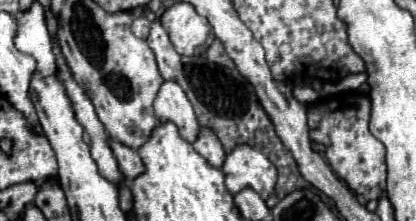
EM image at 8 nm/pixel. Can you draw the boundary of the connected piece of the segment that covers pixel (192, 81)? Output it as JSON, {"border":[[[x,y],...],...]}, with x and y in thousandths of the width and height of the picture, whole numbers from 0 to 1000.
{"border":[[[380,90],[365,100],[365,136],[361,136],[361,163],[356,163],[356,208],[375,244],[375,281],[380,281],[389,353],[394,362],[418,362],[438,389],[438,407],[447,416],[452,452],[466,480],[466,507],[471,507],[471,534],[476,534],[481,570],[505,579],[524,615],[543,697],[558,688],[577,652],[596,652],[596,661],[625,679],[630,697],[639,697],[644,724],[668,769],[668,833],[663,833],[663,887],[668,896],[683,896],[688,878],[697,878],[707,860],[721,860],[721,851],[750,851],[721,796],[707,715],[683,670],[673,624],[663,615],[659,570],[654,570],[644,516],[635,507],[635,489],[625,480],[606,380],[567,308],[529,308],[519,290],[505,290],[490,253],[452,262],[452,253],[428,244],[418,226],[418,208],[409,199],[399,136],[389,127],[389,109]]]}

